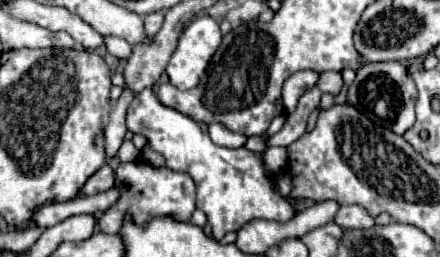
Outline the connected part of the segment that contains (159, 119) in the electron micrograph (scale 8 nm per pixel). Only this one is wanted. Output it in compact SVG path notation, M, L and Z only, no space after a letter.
M151 88L141 90L133 98L127 110L127 128L133 134L147 136L149 146L165 156L171 170L185 172L193 178L197 186L197 208L207 214L207 222L215 240L221 240L227 232L237 232L247 222L257 218L287 222L295 216L293 204L279 194L261 154L251 152L245 146L225 148L213 144L195 120L163 106Z

